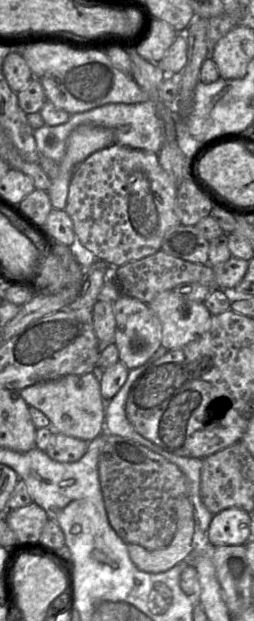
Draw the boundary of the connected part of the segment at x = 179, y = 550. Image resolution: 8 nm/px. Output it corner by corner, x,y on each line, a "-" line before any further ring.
189,496
176,500
176,514
176,534
166,548
150,551
136,544
127,544
129,557
139,570
153,574
166,572
191,555
195,515

